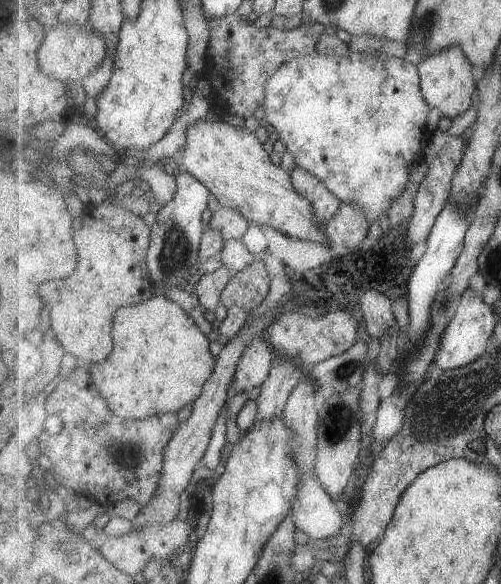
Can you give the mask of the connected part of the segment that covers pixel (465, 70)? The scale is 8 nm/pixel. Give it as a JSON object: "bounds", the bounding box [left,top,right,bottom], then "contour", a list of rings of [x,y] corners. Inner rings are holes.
{"bounds":[418,46,478,119],"contour":[[[450,46],[436,52],[422,60],[418,67],[421,73],[421,86],[425,100],[432,109],[438,108],[443,117],[454,119],[475,105],[478,82],[474,79],[472,63],[466,57],[466,52],[462,46]]]}

